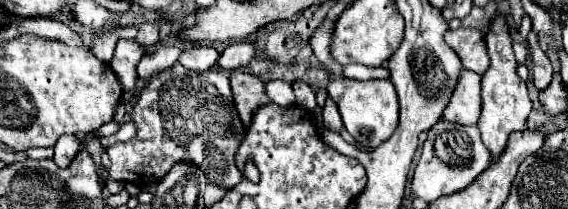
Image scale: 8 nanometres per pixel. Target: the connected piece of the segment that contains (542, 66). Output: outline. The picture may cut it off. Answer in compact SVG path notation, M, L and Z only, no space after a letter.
M530 34L528 42L530 42L530 48L532 48L532 64L534 64L532 82L538 90L544 90L552 80L552 64L548 60L548 56L540 50L540 46L536 42L536 34Z

